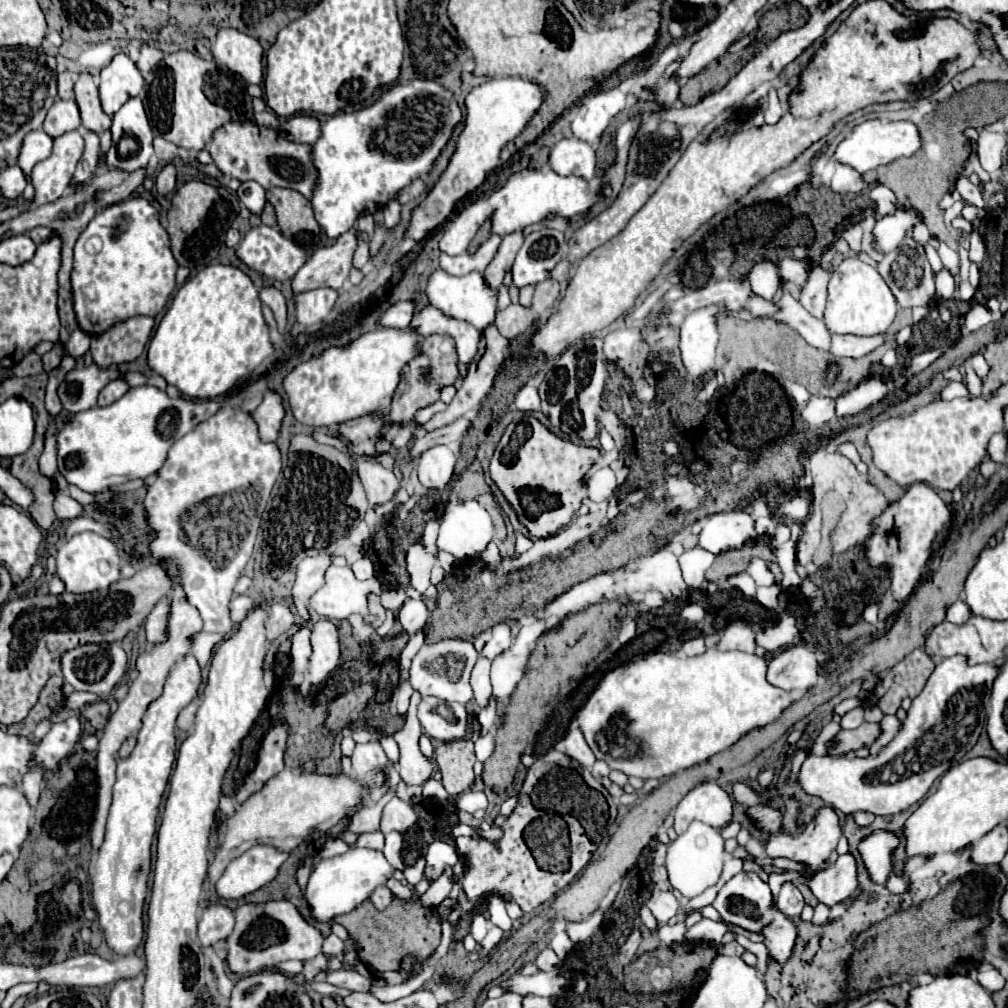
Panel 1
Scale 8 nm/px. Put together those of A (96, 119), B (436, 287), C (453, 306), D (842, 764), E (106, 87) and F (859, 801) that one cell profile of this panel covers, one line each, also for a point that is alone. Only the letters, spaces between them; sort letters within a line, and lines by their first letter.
A
B C
D F
E

